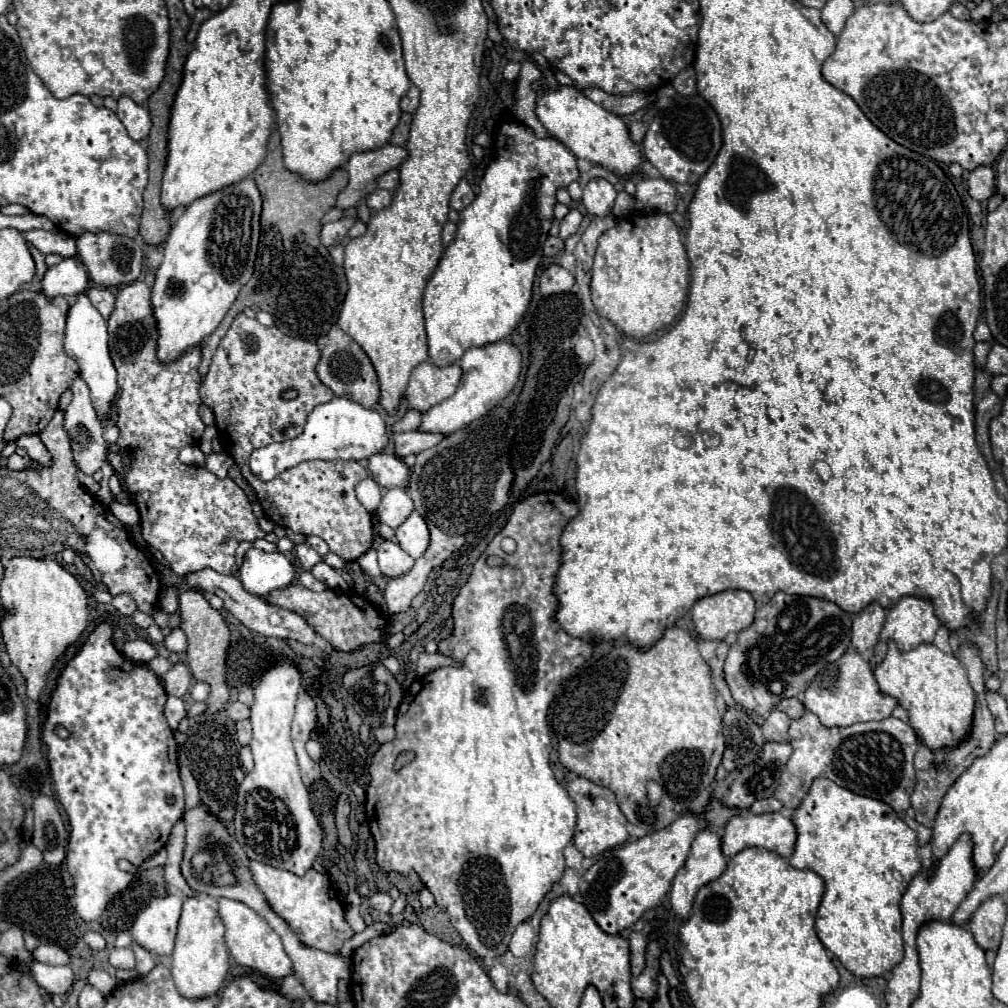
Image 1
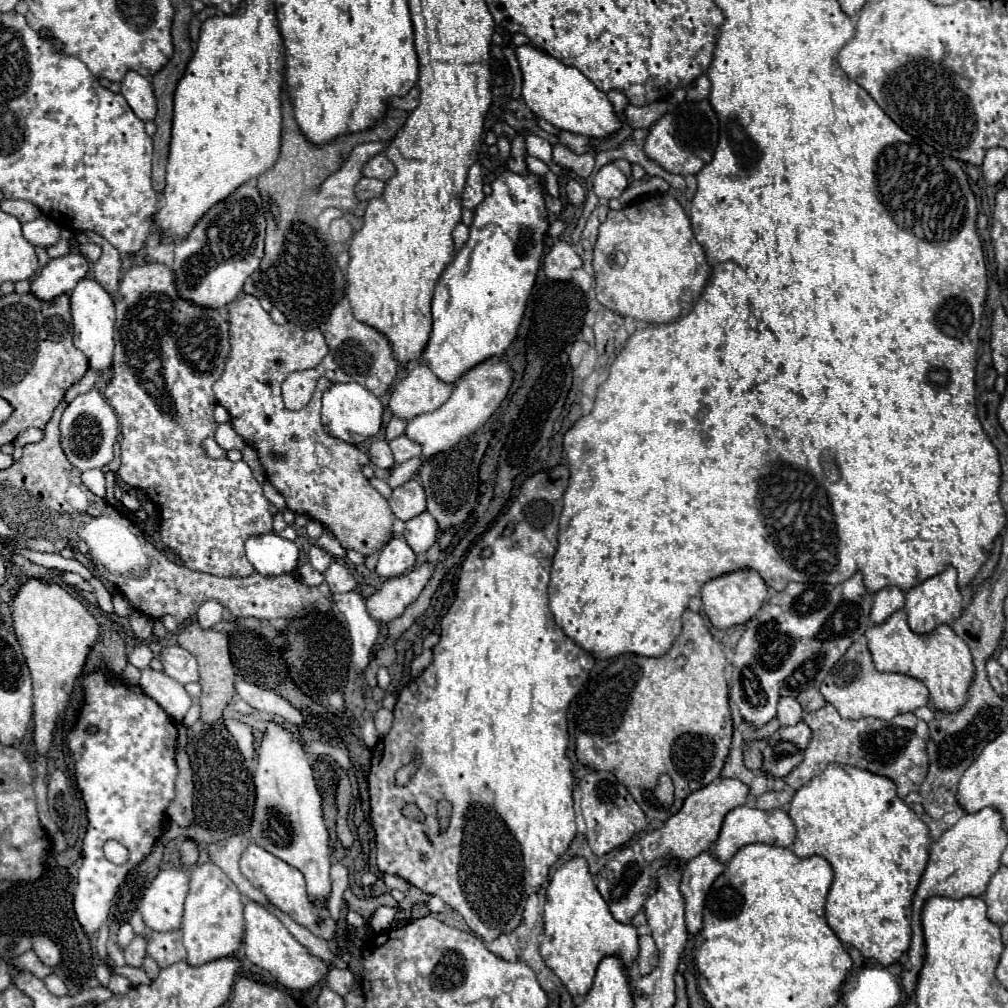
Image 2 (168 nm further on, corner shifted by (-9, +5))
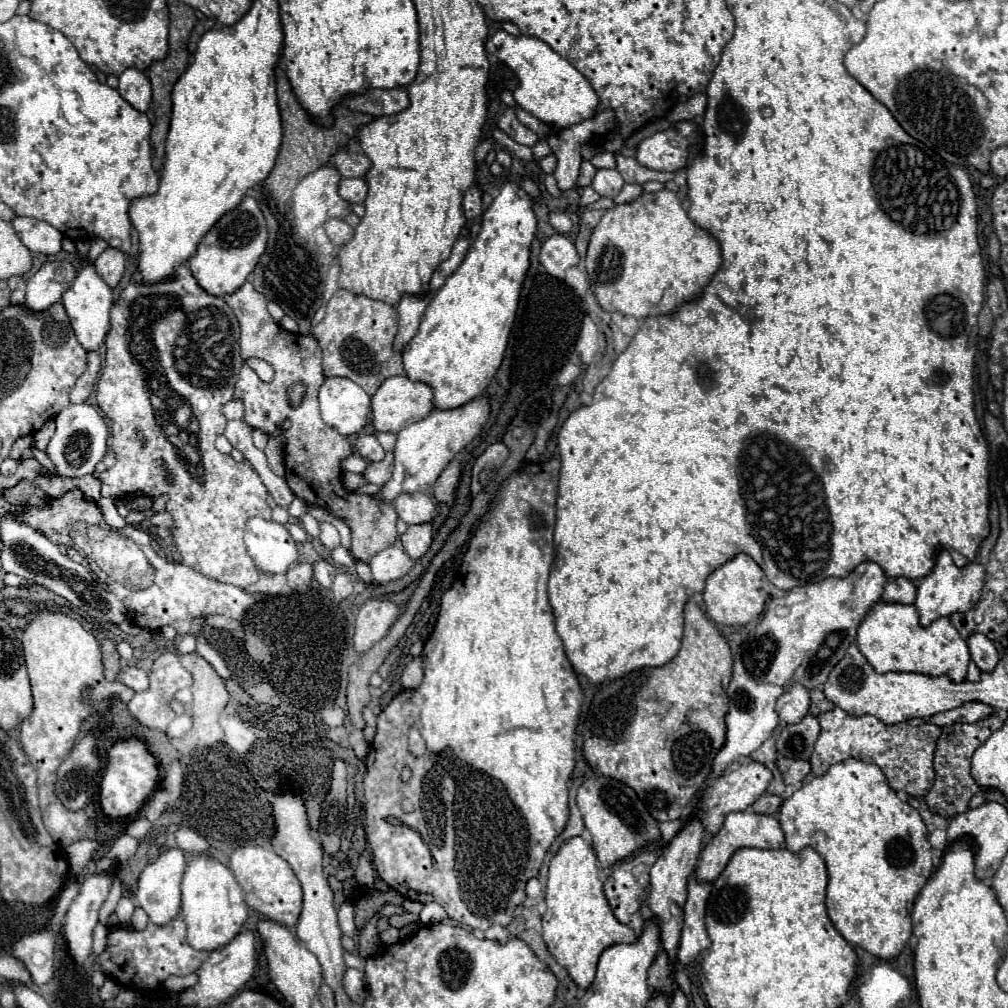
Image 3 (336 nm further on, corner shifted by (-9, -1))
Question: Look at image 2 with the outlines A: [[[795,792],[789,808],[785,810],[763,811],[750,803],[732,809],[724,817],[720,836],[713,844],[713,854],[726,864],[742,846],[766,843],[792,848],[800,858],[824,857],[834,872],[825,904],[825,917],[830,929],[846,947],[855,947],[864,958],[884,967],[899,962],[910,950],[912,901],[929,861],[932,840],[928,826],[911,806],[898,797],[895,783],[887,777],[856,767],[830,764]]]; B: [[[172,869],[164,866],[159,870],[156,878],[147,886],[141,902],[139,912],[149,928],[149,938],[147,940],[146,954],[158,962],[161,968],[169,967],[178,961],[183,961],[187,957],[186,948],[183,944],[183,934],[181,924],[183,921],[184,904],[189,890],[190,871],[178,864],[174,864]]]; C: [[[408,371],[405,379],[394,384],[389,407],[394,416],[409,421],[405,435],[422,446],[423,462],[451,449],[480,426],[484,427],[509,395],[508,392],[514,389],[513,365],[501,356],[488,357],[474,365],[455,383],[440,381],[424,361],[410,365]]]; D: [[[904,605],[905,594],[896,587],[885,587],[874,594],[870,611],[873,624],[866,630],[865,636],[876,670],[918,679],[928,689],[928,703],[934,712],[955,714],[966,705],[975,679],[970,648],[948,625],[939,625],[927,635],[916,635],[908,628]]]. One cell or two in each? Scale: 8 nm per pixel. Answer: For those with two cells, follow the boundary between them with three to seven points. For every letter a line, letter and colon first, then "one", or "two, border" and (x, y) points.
A: two, border (786, 809), (794, 826), (792, 847)
B: two, border (149, 930), (160, 932), (180, 930)
C: two, border (455, 383), (449, 396), (439, 406), (433, 410), (417, 414), (409, 422)
D: two, border (902, 610), (893, 612), (880, 624), (873, 624)

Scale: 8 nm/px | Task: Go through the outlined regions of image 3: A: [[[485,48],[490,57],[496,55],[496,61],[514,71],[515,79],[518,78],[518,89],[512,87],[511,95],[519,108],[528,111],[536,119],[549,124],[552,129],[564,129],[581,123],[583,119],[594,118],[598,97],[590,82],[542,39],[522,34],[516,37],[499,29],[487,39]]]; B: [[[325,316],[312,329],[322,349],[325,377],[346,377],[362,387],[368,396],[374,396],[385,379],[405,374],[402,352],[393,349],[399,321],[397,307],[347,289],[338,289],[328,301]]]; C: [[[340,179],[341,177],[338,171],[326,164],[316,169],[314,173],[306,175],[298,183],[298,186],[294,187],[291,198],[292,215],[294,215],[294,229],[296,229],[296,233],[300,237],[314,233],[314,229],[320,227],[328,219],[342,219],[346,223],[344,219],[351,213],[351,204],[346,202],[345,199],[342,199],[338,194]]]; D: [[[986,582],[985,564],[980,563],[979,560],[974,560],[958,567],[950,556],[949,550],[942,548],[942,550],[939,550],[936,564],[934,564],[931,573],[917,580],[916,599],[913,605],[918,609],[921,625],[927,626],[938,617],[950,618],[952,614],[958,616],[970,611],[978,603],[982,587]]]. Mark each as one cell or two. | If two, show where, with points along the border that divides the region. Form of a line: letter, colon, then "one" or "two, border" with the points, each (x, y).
A: one
B: one
C: one
D: one

